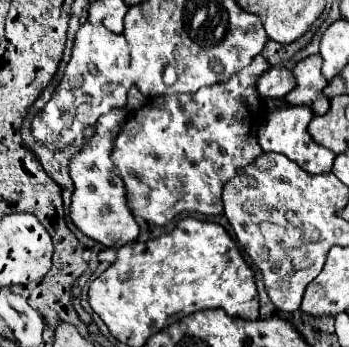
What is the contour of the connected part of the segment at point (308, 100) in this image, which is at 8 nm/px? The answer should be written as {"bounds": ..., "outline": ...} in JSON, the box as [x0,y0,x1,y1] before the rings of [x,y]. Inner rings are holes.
{"bounds":[284,55,330,115],"outline":[[[310,55],[302,59],[292,71],[296,77],[296,87],[284,97],[290,105],[306,105],[316,115],[324,115],[330,107],[330,101],[322,93],[328,81],[320,73],[320,65],[322,65],[320,55]]]}

